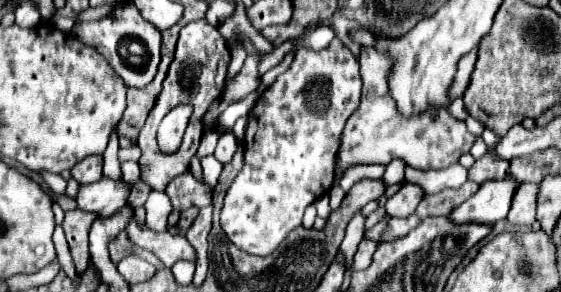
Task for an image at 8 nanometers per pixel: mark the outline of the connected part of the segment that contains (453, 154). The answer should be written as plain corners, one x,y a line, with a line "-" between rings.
362,46
358,62
362,74
362,104
346,122
336,162
336,182
346,168
356,164
388,164
390,160
400,158
412,168
434,170
458,162
458,158
470,150
474,136
466,130
466,124
452,118
444,106
434,106
412,118
398,114
396,102
392,102
392,96
388,94
388,74
392,72
392,60
388,54
374,46

